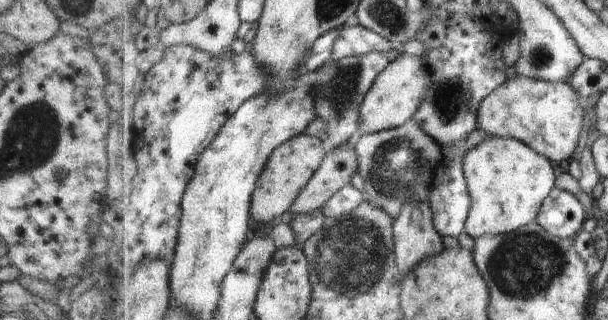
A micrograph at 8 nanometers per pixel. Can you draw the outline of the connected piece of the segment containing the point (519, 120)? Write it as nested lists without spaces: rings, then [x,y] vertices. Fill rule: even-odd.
[[[518,75],[510,78],[482,104],[481,112],[478,112],[480,128],[492,135],[520,140],[552,161],[571,161],[584,128],[586,105],[579,97],[572,82],[556,84]]]

